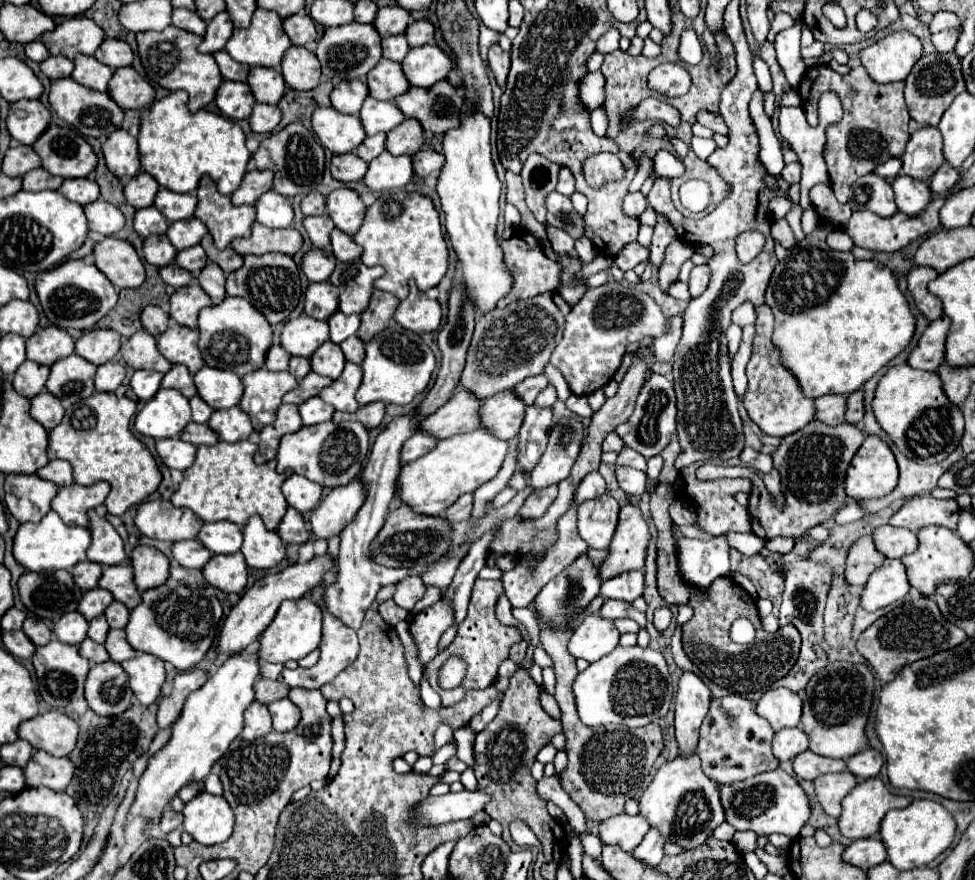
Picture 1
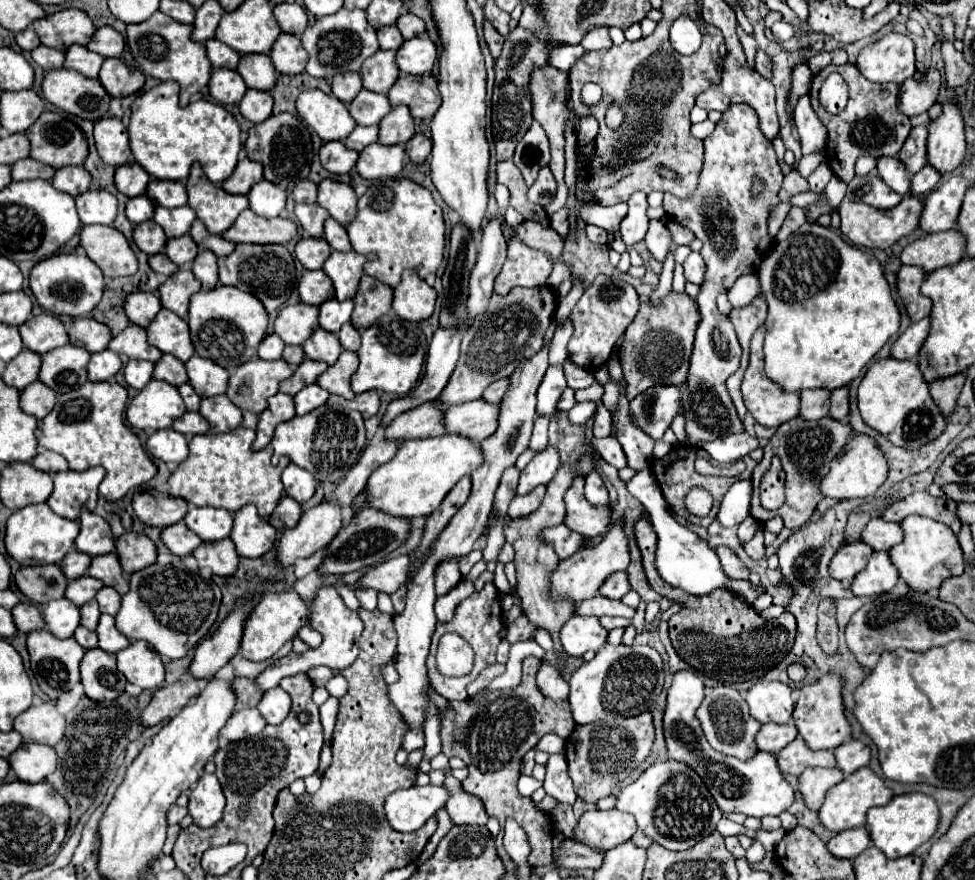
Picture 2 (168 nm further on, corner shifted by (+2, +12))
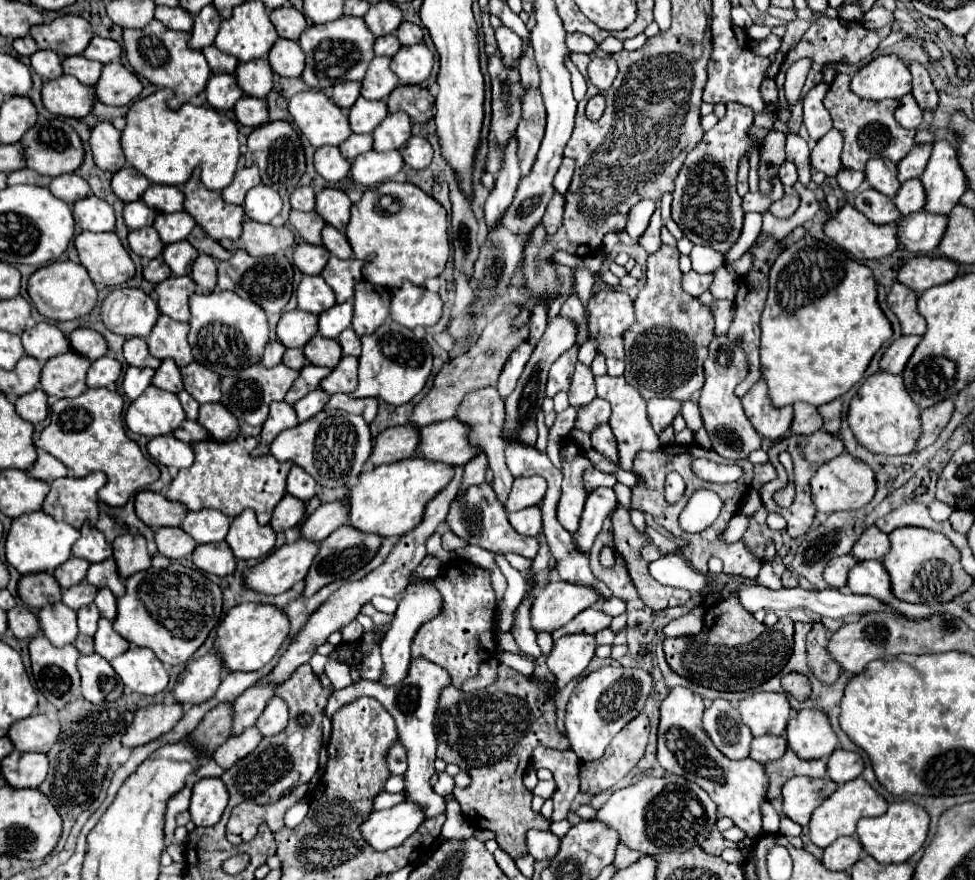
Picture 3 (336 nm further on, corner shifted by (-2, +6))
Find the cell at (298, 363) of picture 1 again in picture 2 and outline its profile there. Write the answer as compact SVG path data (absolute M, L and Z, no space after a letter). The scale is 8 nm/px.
M285 347L285 351L283 351L283 359L285 359L291 367L297 367L297 365L303 361L303 357L305 357L305 353L303 353L301 347Z

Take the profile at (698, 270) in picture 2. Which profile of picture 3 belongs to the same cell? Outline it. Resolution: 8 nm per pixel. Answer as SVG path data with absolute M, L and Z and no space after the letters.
M689 271L689 273L683 275L681 285L683 285L683 289L685 289L689 295L699 297L703 291L709 289L711 281L713 281L713 273L697 273L697 271Z

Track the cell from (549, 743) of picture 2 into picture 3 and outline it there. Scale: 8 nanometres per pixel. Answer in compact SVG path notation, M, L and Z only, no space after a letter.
M537 747L533 751L533 767L545 767L553 773L555 779L555 793L553 793L553 815L551 821L555 819L567 819L571 813L571 803L573 797L579 793L579 783L577 783L577 771L579 771L579 759L577 755L569 751L555 751L551 747Z

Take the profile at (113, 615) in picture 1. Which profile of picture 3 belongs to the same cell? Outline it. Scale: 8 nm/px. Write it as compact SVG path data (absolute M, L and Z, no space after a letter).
M101 589L97 593L95 605L97 605L101 617L105 617L109 621L115 621L115 617L117 617L117 599L113 597L113 593L109 589Z

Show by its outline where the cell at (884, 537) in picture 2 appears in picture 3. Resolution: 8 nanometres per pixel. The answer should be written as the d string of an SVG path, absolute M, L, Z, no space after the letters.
M871 525L871 527L867 527L863 531L863 535L859 537L859 541L853 545L851 555L857 557L857 559L861 559L861 561L883 559L889 553L889 547L891 547L889 535L883 533L881 529L877 529L875 525Z

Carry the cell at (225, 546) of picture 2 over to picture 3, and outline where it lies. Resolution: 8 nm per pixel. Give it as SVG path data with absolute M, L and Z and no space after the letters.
M207 543L197 545L193 551L193 563L205 571L219 577L231 575L235 571L235 557L233 551L229 551L229 545L223 543Z

